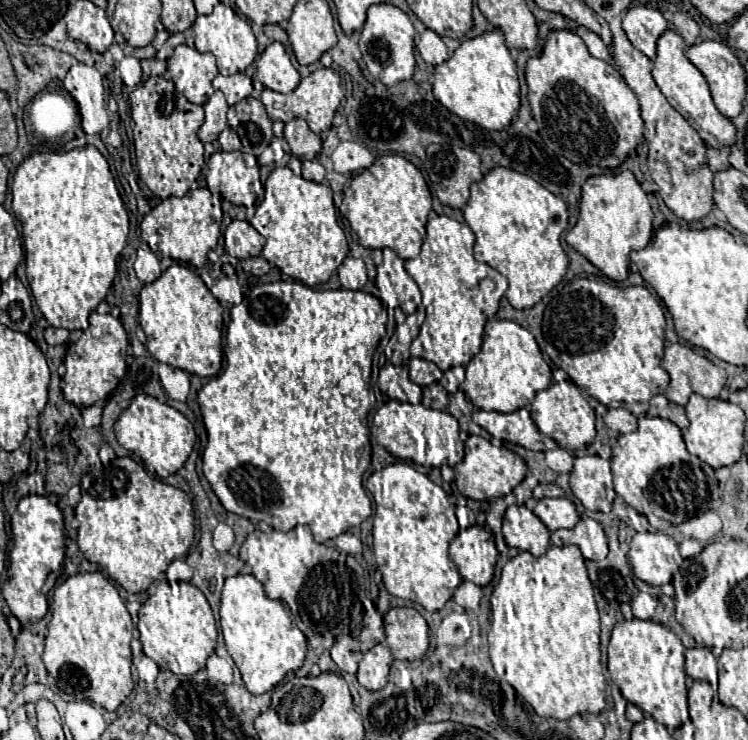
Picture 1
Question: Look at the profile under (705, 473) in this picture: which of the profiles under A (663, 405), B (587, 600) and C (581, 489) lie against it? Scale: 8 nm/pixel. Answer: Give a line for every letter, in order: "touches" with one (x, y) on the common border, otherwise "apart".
A: touches (666, 419)
B: apart
C: touches (612, 479)

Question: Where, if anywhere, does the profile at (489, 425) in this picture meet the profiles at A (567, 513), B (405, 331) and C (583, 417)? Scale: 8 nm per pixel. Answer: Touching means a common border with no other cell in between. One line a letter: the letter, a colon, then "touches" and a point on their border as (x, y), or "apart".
A: apart
B: apart
C: touches (538, 429)

